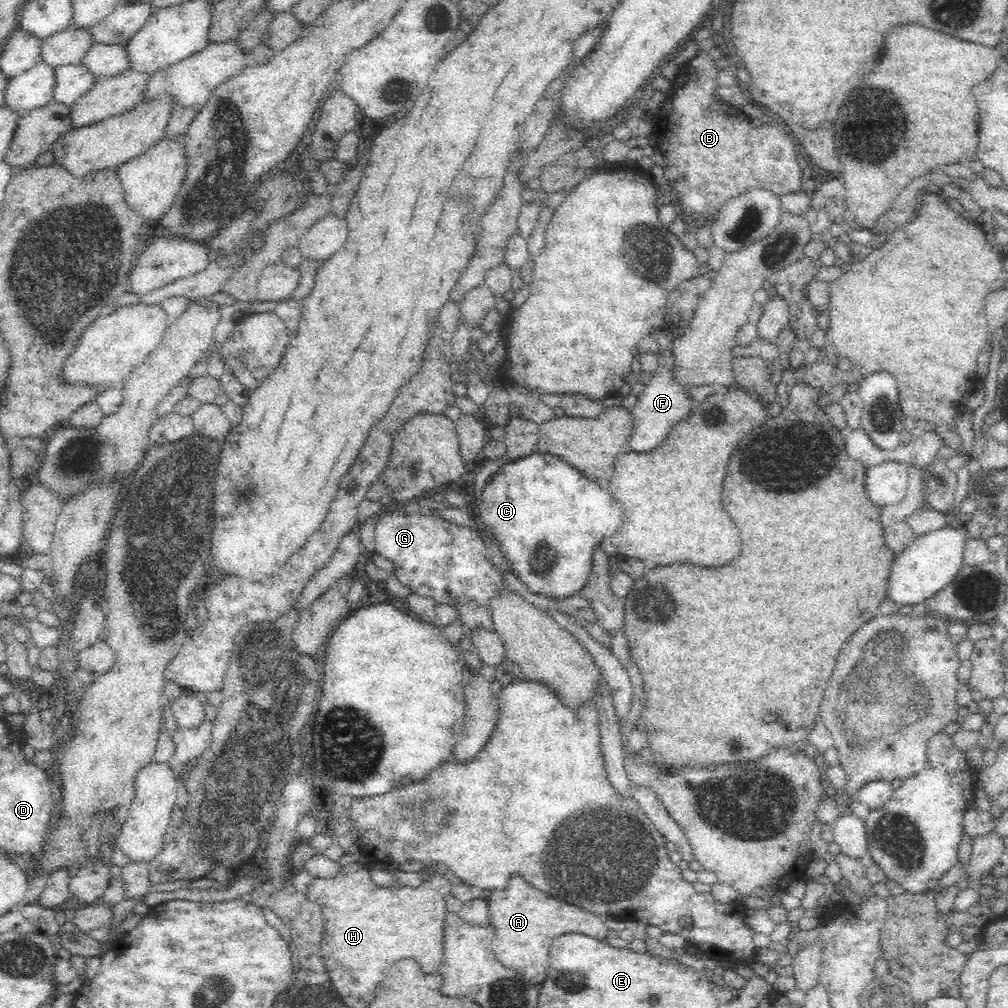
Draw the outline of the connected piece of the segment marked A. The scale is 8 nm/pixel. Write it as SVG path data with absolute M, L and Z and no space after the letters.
M519 875L511 877L508 887L494 889L487 897L488 922L496 927L492 948L496 958L506 967L522 975L530 984L541 985L549 972L549 948L553 940L568 934L580 934L606 941L608 926L603 918L590 914L566 902L536 892Z

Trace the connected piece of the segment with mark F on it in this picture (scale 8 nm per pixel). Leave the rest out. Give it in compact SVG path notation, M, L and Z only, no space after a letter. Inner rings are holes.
M656 365L651 371L650 381L645 386L642 395L638 396L636 404L629 410L632 428L626 439L626 450L639 454L658 448L672 425L683 419L693 405L686 389L678 387L672 378L671 369L667 366Z

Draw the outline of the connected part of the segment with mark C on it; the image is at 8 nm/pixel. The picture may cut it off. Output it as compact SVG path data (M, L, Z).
M538 451L503 465L483 488L474 511L484 530L498 542L509 572L528 592L552 600L568 600L578 596L586 586L593 567L593 554L599 544L614 535L622 524L622 506L609 490L596 486L583 472L564 464L555 456Z

